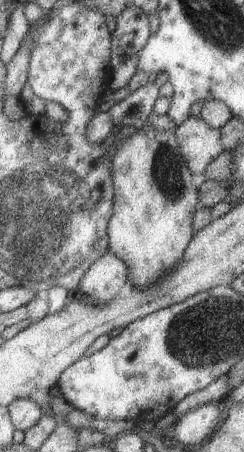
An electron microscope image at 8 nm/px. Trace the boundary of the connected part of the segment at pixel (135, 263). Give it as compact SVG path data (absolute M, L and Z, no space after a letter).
M143 126L122 133L117 150L111 159L111 180L113 184L113 212L106 224L108 251L127 267L127 278L132 288L145 290L153 286L163 274L167 274L179 260L192 239L194 231L191 217L197 209L198 180L195 179L184 163L174 132L159 132L151 126Z

